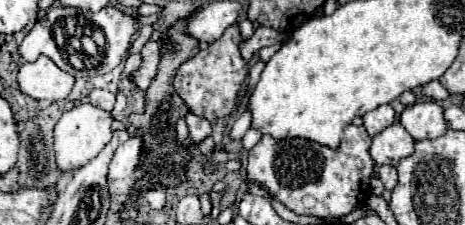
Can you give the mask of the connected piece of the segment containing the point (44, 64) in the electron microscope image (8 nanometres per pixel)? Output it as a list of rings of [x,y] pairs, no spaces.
[[[42,55],[34,63],[24,63],[20,67],[18,85],[22,93],[38,101],[64,101],[72,91],[74,77]]]

